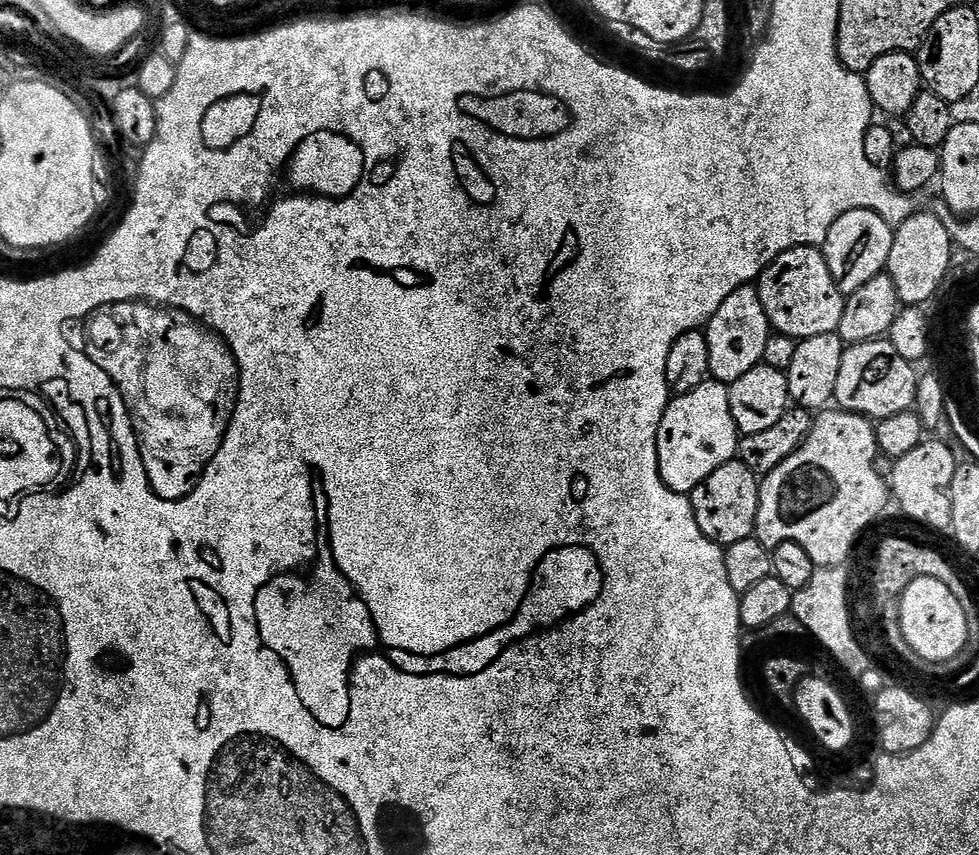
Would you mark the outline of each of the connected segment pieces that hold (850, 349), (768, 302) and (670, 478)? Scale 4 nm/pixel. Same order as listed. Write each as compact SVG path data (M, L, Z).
M881 338L845 347L842 366L838 369L835 403L843 411L857 412L873 422L909 411L916 402L916 382L913 361L902 358L894 350L891 339Z
M819 247L786 250L760 275L758 287L769 325L783 336L792 336L799 342L839 329L846 297L838 290Z
M709 378L702 382L702 386L694 386L694 390L690 390L686 394L673 395L662 414L662 426L658 426L656 435L658 466L662 482L666 482L666 486L670 490L690 494L698 485L706 482L706 478L710 478L710 474L714 474L714 470L718 470L718 466L737 459L740 437L740 433L736 430L734 414L730 414L728 385Z

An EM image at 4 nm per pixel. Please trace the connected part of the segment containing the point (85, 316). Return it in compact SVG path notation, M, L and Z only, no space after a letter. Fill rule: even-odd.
M143 294L123 296L120 300L100 300L100 304L92 304L92 308L88 308L88 312L80 312L76 316L64 316L64 320L60 320L60 337L70 351L76 352L83 359L89 359L100 372L103 372L105 378L110 378L110 382L114 382L114 390L118 390L118 394L122 394L122 402L126 406L128 417L132 420L130 430L133 431L136 441L140 443L140 457L154 496L170 505L187 503L196 492L200 491L205 480L208 480L219 452L224 452L228 437L231 435L232 424L242 406L246 369L241 361L241 345L233 344L229 335L224 331L212 329L209 319L198 313L197 310L192 310L190 306L184 306L181 302L174 302L166 298L149 298Z

